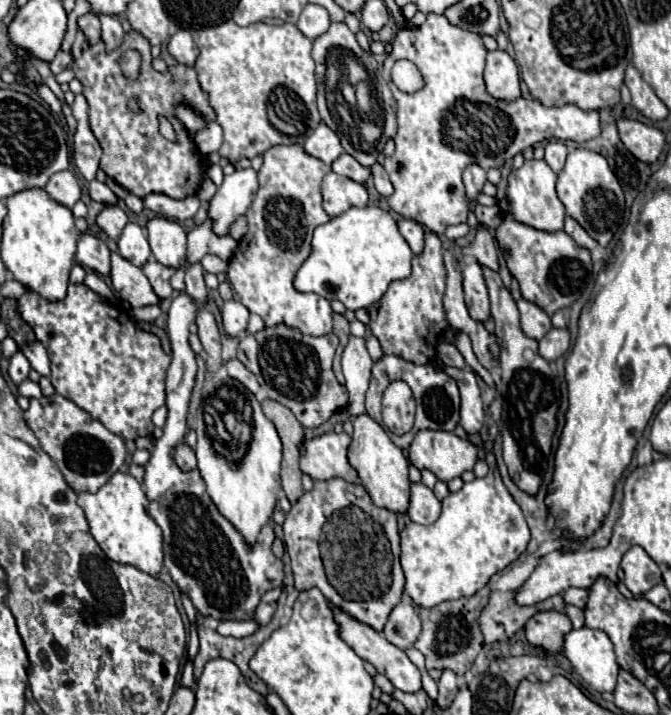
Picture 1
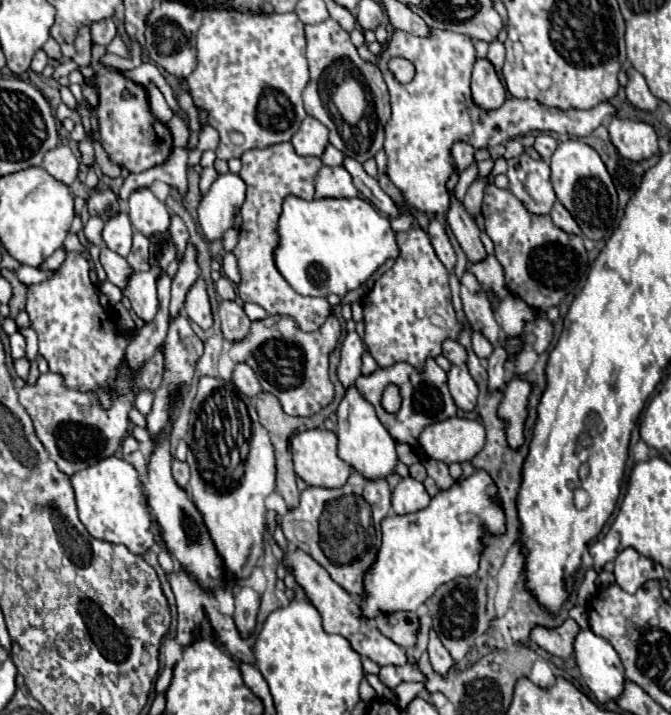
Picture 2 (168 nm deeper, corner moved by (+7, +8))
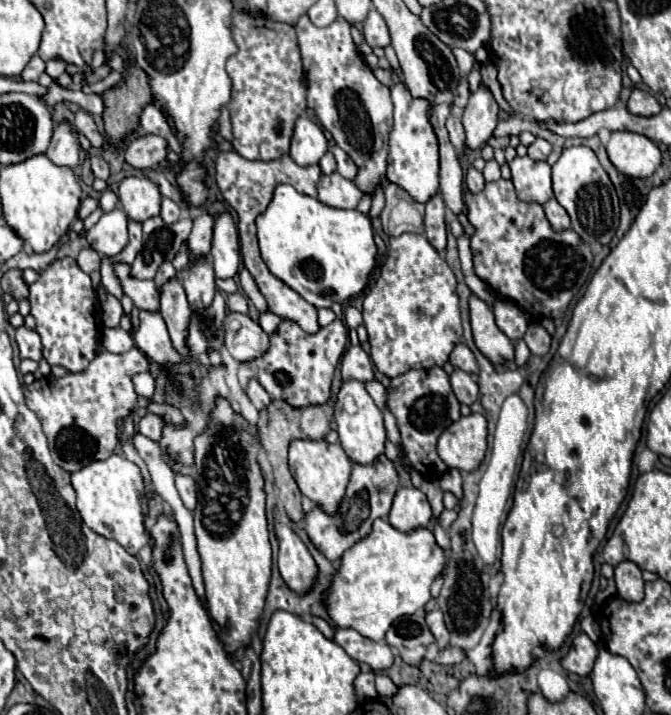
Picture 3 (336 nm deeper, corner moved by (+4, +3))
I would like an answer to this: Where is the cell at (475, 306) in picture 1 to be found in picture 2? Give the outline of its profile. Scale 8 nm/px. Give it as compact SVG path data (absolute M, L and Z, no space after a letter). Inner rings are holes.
M466 272L462 276L462 288L460 288L460 298L464 304L466 318L472 326L472 330L482 332L492 344L498 342L500 332L498 332L498 322L496 314L490 306L490 300L486 298L486 292L482 290L480 282L472 272Z

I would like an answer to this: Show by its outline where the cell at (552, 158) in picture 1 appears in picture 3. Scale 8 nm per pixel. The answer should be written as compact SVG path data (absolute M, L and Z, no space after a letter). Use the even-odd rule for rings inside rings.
M535 139L529 147L527 147L527 155L531 157L531 159L535 159L535 161L543 161L543 159L547 159L547 155L551 153L551 145L545 141L545 139Z

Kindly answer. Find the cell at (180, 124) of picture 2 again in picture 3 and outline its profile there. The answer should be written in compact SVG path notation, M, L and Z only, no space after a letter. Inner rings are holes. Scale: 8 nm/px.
M139 67L129 69L121 87L105 91L103 101L105 101L103 111L105 131L117 145L125 135L137 129L141 109L147 103L151 103L151 89L147 75Z

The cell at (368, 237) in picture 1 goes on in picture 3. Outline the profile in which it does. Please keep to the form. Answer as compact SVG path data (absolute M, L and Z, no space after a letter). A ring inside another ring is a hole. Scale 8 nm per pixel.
M277 185L271 203L257 217L257 239L265 265L269 271L297 291L307 303L315 307L331 307L333 303L343 303L363 291L369 281L369 273L375 267L377 247L373 241L373 227L367 215L357 209L335 209L323 205L319 199L309 197L293 189L291 185Z

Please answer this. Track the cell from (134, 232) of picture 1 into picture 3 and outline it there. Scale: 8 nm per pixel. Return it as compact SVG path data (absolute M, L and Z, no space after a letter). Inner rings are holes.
M123 209L103 213L87 233L89 247L99 255L117 255L127 245L127 239L127 215Z

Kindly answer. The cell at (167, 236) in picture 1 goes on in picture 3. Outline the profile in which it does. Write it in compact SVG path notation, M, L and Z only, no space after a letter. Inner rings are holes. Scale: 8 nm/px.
M131 175L119 183L119 201L123 211L133 221L145 221L149 217L159 215L161 209L161 193L157 185L145 175Z

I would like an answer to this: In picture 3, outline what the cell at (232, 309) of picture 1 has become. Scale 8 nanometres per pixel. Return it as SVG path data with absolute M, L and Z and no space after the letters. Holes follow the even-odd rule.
M227 313L225 317L225 347L235 361L253 361L269 349L269 335L249 315Z

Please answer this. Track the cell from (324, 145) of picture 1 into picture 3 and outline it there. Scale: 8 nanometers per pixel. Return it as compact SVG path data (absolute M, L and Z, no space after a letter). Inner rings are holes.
M299 117L295 121L295 131L291 137L291 157L297 165L315 165L327 153L327 137L319 125L309 117Z

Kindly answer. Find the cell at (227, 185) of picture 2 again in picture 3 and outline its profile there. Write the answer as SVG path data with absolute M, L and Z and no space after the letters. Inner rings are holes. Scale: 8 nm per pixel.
M223 213L215 221L213 231L213 267L217 279L233 279L241 267L241 253L239 253L239 237L235 221L229 213Z

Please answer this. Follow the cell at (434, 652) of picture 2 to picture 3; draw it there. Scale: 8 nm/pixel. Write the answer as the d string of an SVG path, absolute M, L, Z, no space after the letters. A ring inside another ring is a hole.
M433 609L433 611L425 613L425 621L427 621L431 633L437 639L437 647L439 649L447 647L449 645L449 633L447 633L447 627L445 627L445 621L443 621L443 613L439 613L439 609Z

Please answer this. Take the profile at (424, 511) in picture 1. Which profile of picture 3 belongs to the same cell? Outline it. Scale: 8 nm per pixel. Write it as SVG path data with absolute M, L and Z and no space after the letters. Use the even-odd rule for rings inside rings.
M401 487L395 493L393 507L389 511L389 523L403 533L427 527L431 519L431 507L427 497L415 487Z

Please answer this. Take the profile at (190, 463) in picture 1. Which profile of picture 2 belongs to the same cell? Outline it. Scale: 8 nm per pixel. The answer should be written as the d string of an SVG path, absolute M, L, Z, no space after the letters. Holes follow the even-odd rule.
M172 460L172 474L174 474L174 480L186 488L188 486L188 480L190 480L190 468L186 462L180 462L180 460Z

